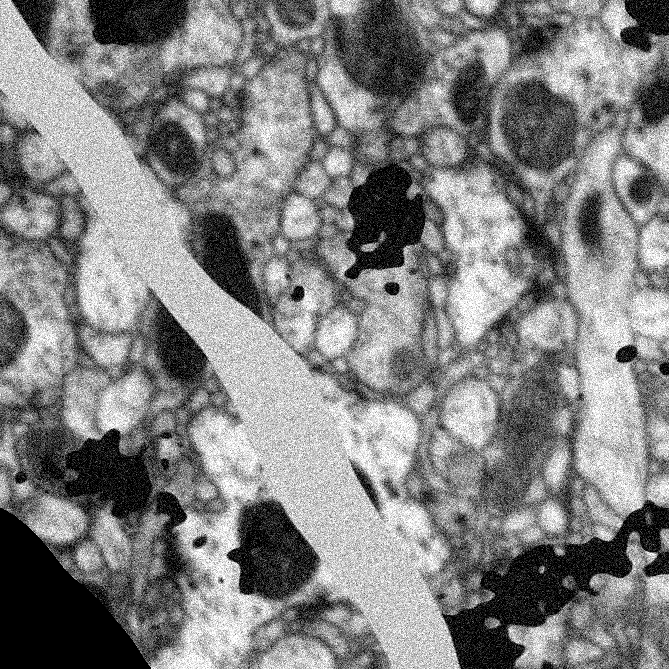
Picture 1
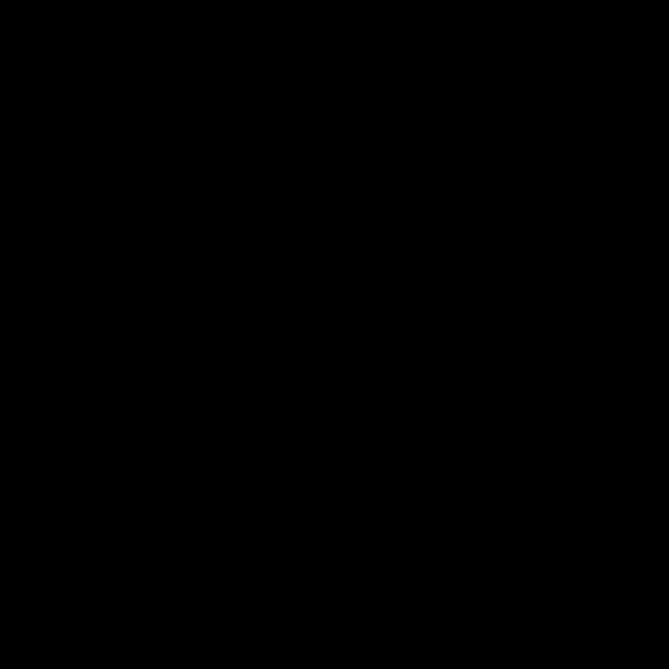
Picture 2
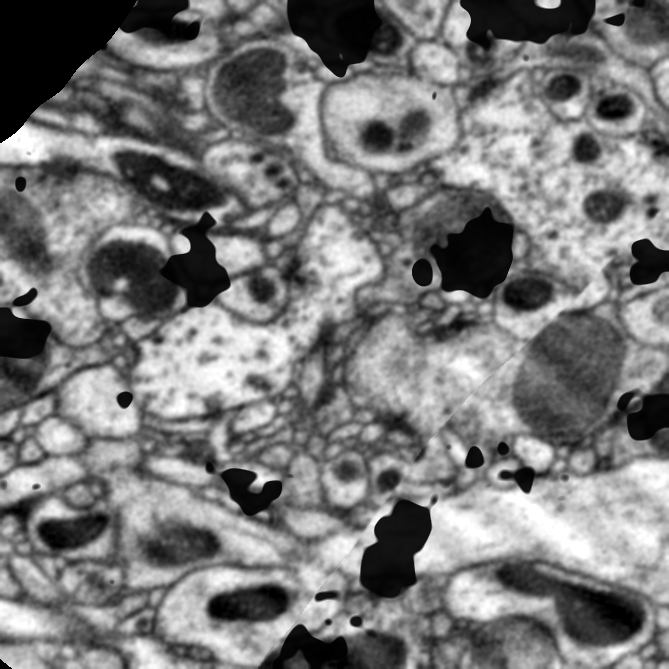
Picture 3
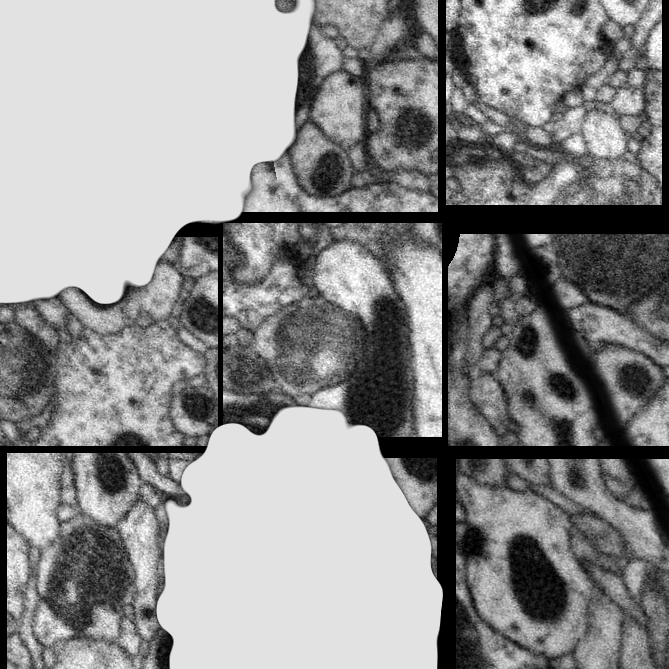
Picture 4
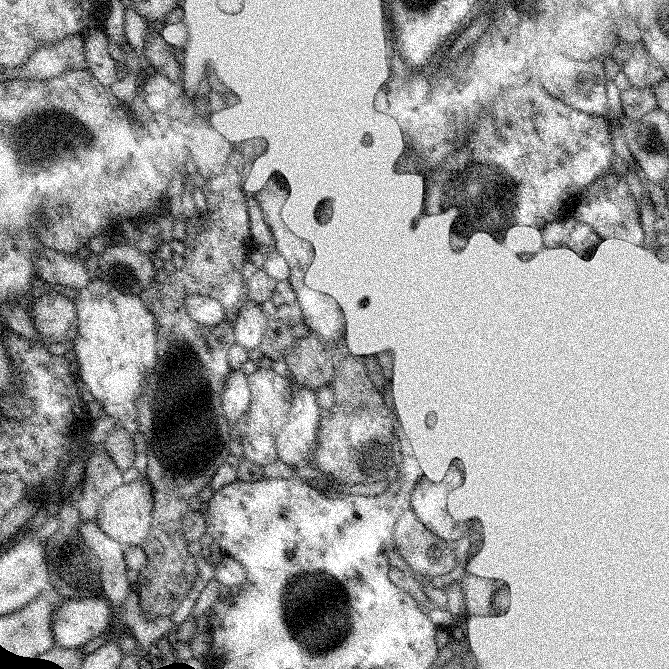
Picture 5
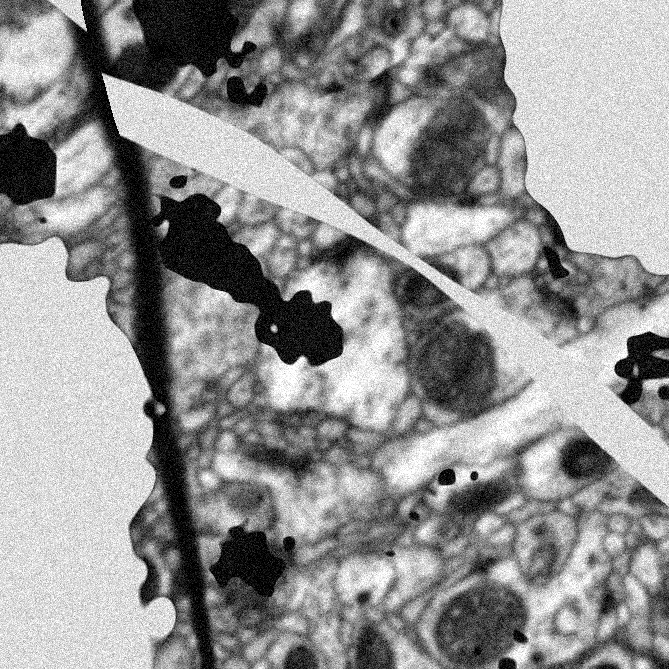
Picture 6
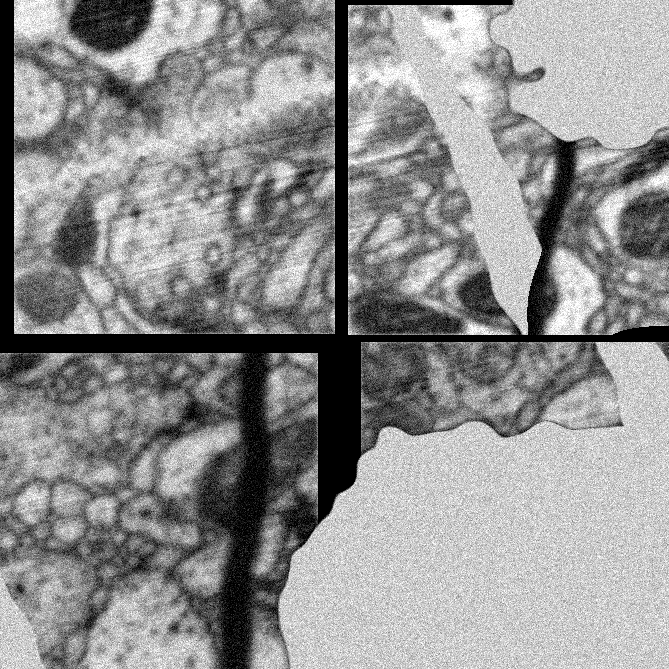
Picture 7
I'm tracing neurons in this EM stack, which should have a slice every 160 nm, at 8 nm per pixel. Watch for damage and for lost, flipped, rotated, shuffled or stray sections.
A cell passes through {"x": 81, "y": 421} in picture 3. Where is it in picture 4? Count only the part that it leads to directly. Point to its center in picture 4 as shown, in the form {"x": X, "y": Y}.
{"x": 618, "y": 384}

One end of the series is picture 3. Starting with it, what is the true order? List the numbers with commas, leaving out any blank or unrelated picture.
3, 4, 6, 7, 1, 5

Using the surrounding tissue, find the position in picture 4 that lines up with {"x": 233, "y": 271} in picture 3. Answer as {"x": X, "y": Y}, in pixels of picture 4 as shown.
{"x": 333, "y": 143}

